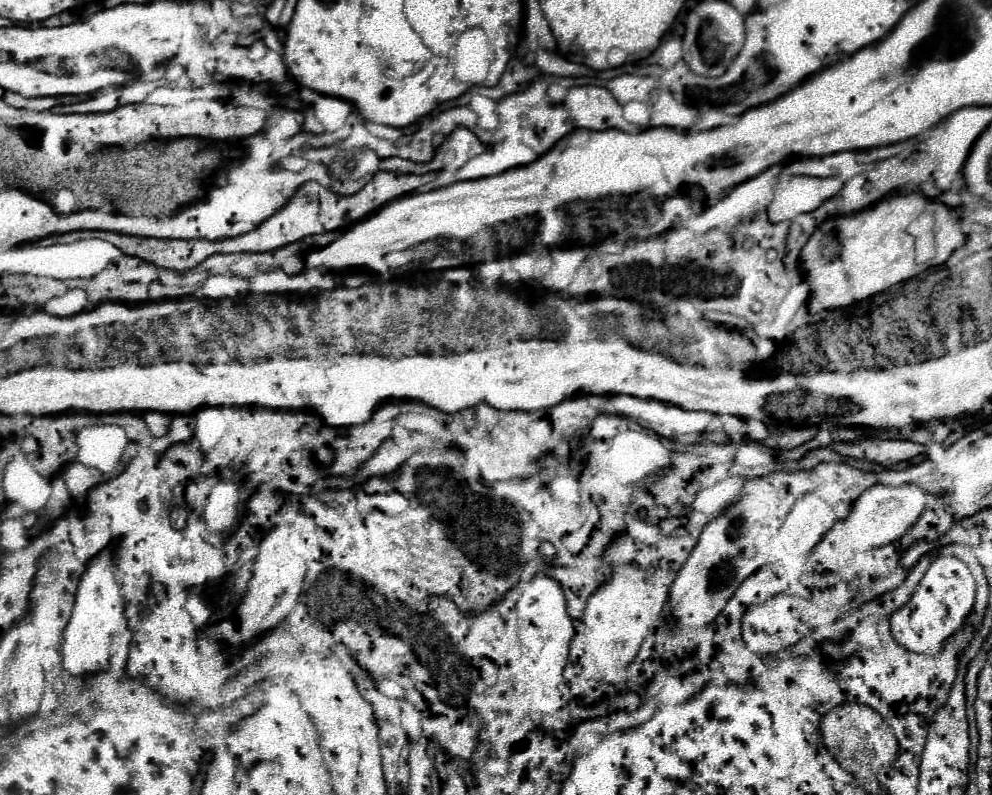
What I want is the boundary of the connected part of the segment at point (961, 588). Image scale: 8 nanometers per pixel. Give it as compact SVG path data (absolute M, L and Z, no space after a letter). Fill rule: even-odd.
M937 556L927 574L923 576L917 592L911 600L893 614L891 620L891 634L895 640L911 652L919 654L937 654L943 642L961 628L965 616L969 614L975 600L975 578L967 564L955 556Z

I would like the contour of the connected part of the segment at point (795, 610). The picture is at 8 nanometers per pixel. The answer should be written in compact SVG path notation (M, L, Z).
M777 594L775 598L767 602L749 606L749 610L745 612L741 620L741 634L743 634L747 648L755 654L771 654L771 652L779 652L779 650L793 646L795 642L799 642L803 636L807 636L815 628L811 610L813 608L807 600L789 596L789 594Z

